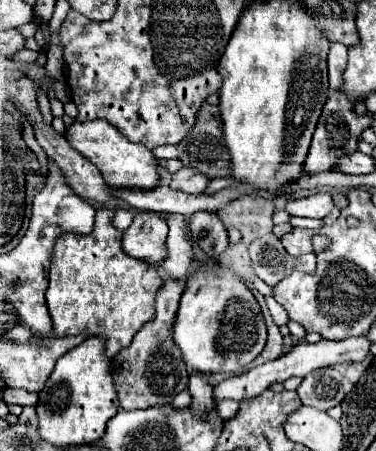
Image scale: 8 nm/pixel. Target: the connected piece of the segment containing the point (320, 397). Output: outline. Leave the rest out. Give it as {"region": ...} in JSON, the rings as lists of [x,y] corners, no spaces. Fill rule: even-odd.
{"region":[[[323,367],[323,369],[309,373],[299,385],[297,393],[303,405],[315,407],[319,411],[329,411],[331,407],[339,405],[345,397],[341,379],[343,377],[335,367]]]}

